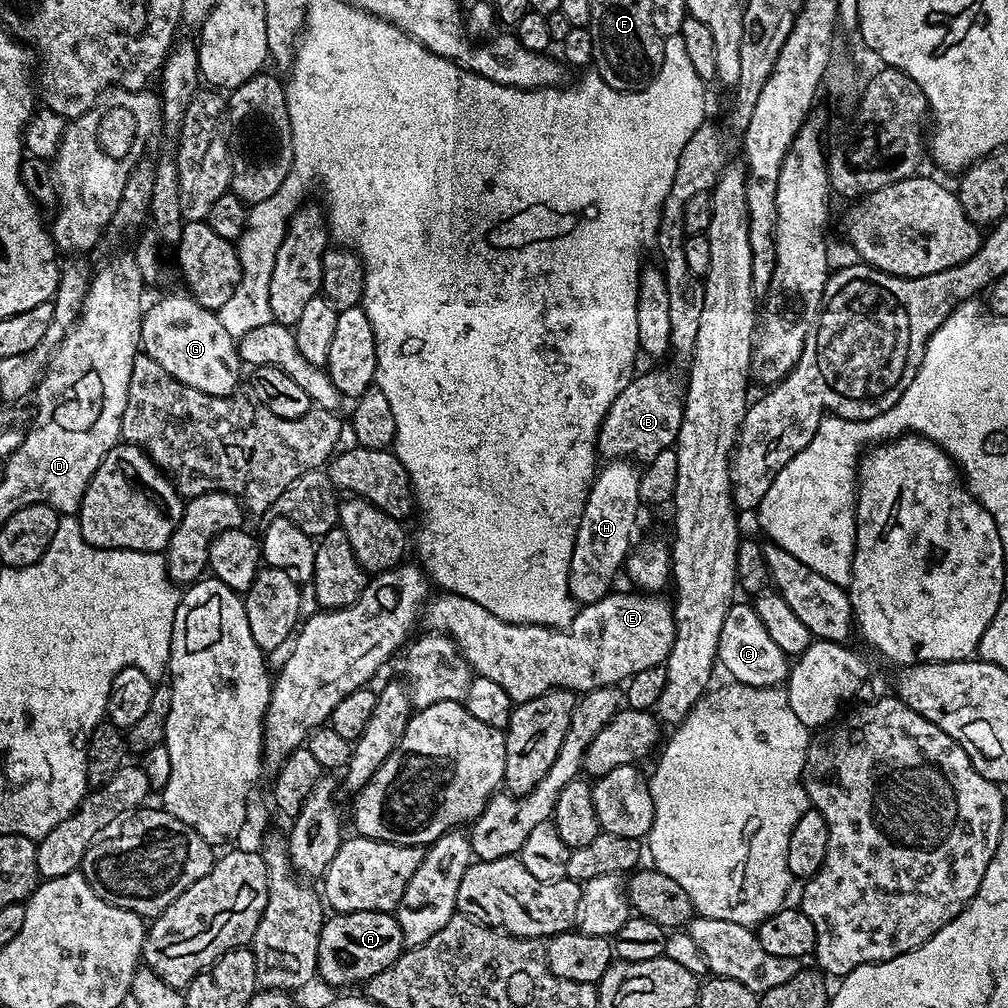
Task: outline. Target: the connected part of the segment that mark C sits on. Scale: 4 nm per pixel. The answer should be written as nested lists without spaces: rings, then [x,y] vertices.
[[[733,602],[726,618],[722,622],[722,634],[718,634],[718,650],[716,659],[719,667],[729,672],[731,679],[738,684],[754,686],[755,688],[775,688],[787,681],[790,671],[790,658],[770,638],[762,618],[756,613],[751,603]]]

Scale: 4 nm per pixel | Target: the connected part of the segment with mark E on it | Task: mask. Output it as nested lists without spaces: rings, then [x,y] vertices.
[[[613,590],[608,593],[607,596],[603,596],[602,598],[598,598],[595,600],[593,604],[585,604],[583,607],[577,611],[575,618],[566,626],[549,626],[546,624],[511,624],[510,622],[506,622],[502,618],[498,618],[494,614],[490,614],[490,610],[486,610],[486,606],[478,606],[478,602],[474,602],[470,598],[466,598],[465,596],[459,596],[458,594],[454,594],[453,592],[445,592],[441,591],[439,593],[440,596],[433,595],[431,599],[425,603],[422,609],[422,624],[425,624],[425,629],[431,630],[433,632],[441,632],[443,636],[449,636],[451,640],[455,642],[456,645],[460,648],[460,652],[463,653],[470,667],[472,667],[473,673],[475,675],[481,676],[482,678],[490,678],[493,682],[498,682],[498,686],[502,686],[502,690],[506,690],[506,694],[510,694],[510,698],[512,699],[513,705],[521,704],[522,702],[526,702],[530,698],[538,698],[538,694],[546,694],[551,690],[551,688],[567,688],[570,692],[575,692],[577,694],[583,694],[589,692],[590,690],[594,690],[595,688],[607,688],[609,686],[620,686],[627,682],[630,677],[634,674],[638,674],[638,670],[647,670],[649,666],[658,666],[659,664],[664,664],[667,661],[668,655],[670,654],[670,650],[674,646],[674,638],[676,637],[676,614],[674,611],[674,604],[671,599],[663,600],[663,595],[660,594],[649,594],[643,590],[631,590],[632,592],[619,592],[619,590]]]

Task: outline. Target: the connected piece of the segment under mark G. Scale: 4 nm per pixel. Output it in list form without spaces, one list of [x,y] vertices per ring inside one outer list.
[[[187,294],[181,296],[164,296],[156,305],[149,307],[144,314],[140,343],[143,355],[154,358],[166,374],[178,378],[186,386],[194,390],[202,390],[211,396],[231,396],[240,384],[240,368],[242,361],[237,352],[237,341],[230,334],[226,334],[226,326],[222,326],[219,315],[208,308],[204,308],[197,300]]]

